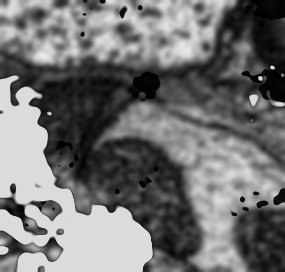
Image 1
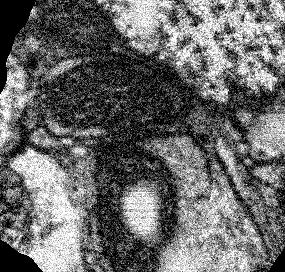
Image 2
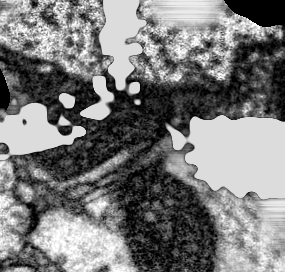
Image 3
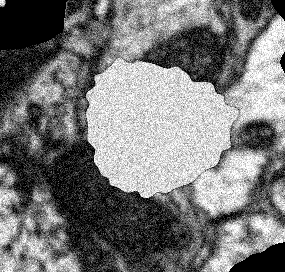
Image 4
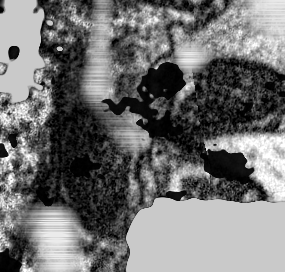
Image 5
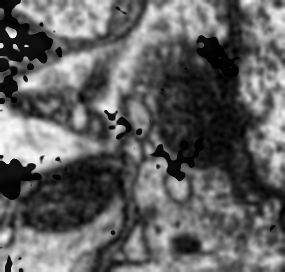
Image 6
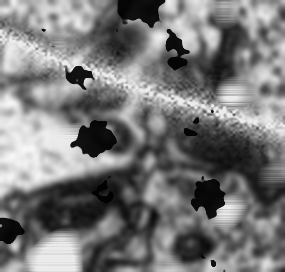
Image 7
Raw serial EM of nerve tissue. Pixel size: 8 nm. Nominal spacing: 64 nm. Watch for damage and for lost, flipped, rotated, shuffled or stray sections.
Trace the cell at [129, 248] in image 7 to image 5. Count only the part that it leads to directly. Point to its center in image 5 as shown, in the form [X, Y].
[181, 42]

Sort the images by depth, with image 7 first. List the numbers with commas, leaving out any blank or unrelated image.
7, 6, 5, 4, 3, 2, 1

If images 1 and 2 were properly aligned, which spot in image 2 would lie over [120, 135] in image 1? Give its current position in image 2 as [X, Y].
[140, 142]

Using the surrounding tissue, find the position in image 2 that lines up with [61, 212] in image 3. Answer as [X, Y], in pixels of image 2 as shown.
[55, 152]

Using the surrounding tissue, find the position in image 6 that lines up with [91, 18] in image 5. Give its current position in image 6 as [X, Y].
[233, 243]

